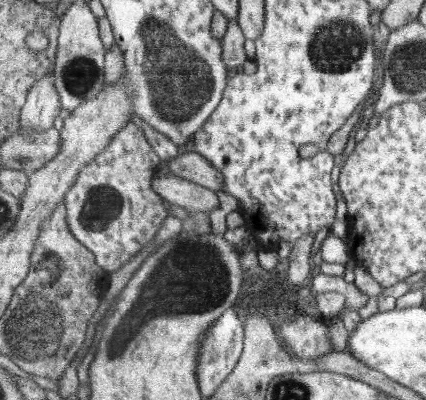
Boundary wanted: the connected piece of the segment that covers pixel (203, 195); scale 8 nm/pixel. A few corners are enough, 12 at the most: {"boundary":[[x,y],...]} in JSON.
{"boundary":[[171,173],[155,175],[162,199],[188,213],[215,211],[215,191]]}

